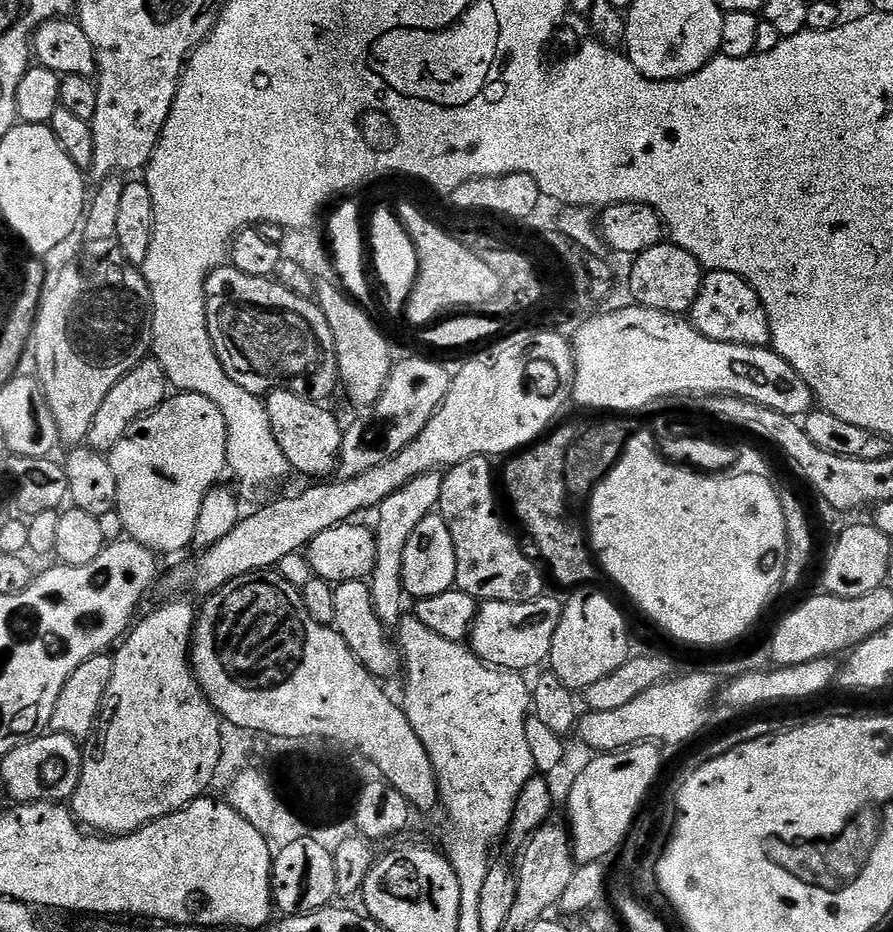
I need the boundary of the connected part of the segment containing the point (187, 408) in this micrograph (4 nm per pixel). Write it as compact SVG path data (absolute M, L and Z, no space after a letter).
M191 394L169 395L157 411L148 412L132 423L132 429L110 454L114 478L118 481L116 513L122 518L122 526L131 539L157 554L180 552L192 544L202 502L206 502L209 490L221 483L220 475L225 475L228 466L227 429L222 410L218 410L208 396Z

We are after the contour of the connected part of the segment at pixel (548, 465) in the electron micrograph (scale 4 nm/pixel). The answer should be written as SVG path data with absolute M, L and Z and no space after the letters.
M559 426L553 427L551 431L547 433L539 442L523 449L519 454L513 455L511 459L507 461L508 465L504 468L504 488L508 491L508 500L512 503L512 508L516 511L516 516L520 519L520 524L522 527L528 531L528 536L530 539L536 543L536 548L540 551L539 559L542 561L543 567L547 569L550 573L552 571L552 576L561 584L562 587L568 588L567 590L576 590L581 586L588 586L592 579L595 578L596 572L598 573L598 564L594 559L594 553L590 547L590 533L586 527L586 509L590 503L589 493L582 488L579 488L577 485L574 485L567 481L564 475L566 474L566 450L570 450L570 446L575 442L578 432L577 429L572 428L559 428Z

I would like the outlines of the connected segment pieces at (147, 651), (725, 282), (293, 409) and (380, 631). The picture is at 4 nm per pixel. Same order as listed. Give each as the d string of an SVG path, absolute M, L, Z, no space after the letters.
M172 598L169 604L154 609L145 620L137 619L134 627L123 637L122 643L115 649L112 656L114 674L110 674L110 686L106 686L106 694L102 698L100 719L96 722L96 731L92 733L84 748L82 778L78 782L78 790L70 801L73 816L80 821L85 829L91 830L93 833L122 836L126 832L137 832L143 824L148 824L163 816L169 816L172 812L182 810L190 802L201 799L207 793L204 791L213 787L212 779L218 767L219 755L222 754L222 734L220 733L222 717L216 707L205 698L204 691L200 688L195 674L192 673L190 649L192 629L196 627L198 612L195 607L191 608L186 601L180 599L184 598Z
M709 271L698 290L698 298L690 313L692 325L714 342L734 342L738 346L767 348L772 342L770 318L758 294L742 276L729 272Z
M284 388L267 393L266 403L274 438L278 438L282 454L286 454L289 469L293 473L301 472L304 476L316 476L312 478L327 477L327 472L337 467L344 437L344 428L336 421L335 414L327 412L323 403L287 392Z
M351 580L335 585L336 593L334 594L334 625L340 637L350 646L354 658L366 670L375 676L381 682L388 682L391 676L399 677L402 672L402 657L395 639L388 637L390 632L389 625L382 623L378 614L374 610L372 595L368 589L368 584L364 580Z

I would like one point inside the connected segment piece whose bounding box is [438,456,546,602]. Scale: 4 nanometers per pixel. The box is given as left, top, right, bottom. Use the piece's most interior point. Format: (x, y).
(490, 565)

